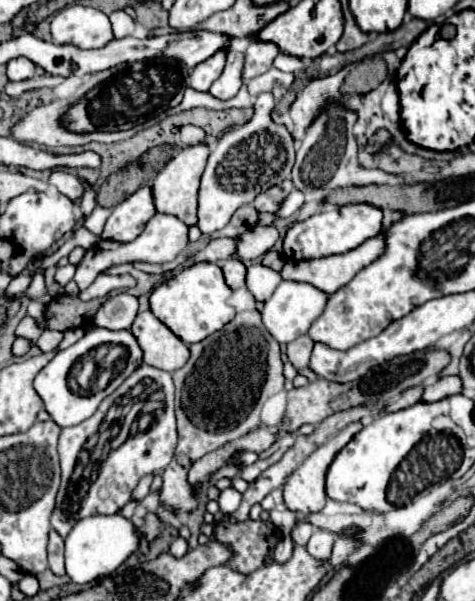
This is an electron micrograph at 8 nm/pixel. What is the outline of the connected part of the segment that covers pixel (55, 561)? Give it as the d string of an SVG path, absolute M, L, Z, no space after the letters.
M50 532L50 544L48 544L48 564L50 564L50 570L56 574L56 576L64 576L66 570L64 570L64 540L60 538L58 532Z

